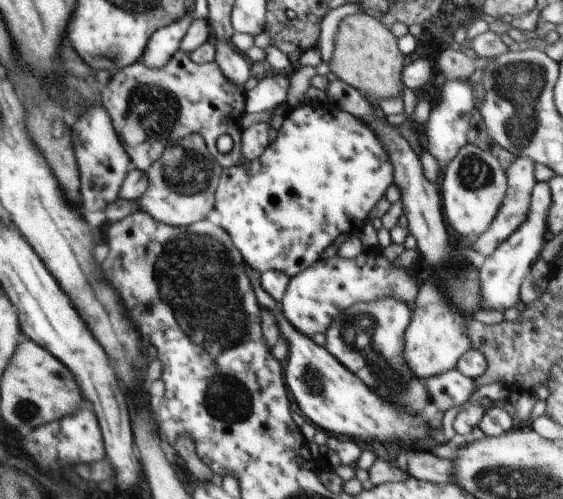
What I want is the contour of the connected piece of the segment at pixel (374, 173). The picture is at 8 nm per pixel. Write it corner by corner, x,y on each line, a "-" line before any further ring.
301,104
288,109
285,113
283,124
278,130
278,138
271,142
257,159
253,161
247,159
244,164
239,163
223,169
214,193
214,209
221,214
221,227
229,233
249,269
253,269
253,271
257,271
260,274
269,270
280,271
292,278
321,259
323,251
333,244
339,235
346,232
349,233
349,231
359,233
361,223
369,220
367,214
377,205
377,201
385,196
385,191
393,183
394,169
388,156
388,151
384,148
383,142
378,138
373,128
370,128
363,120
357,119
353,114
339,108
337,111
327,111
327,109

